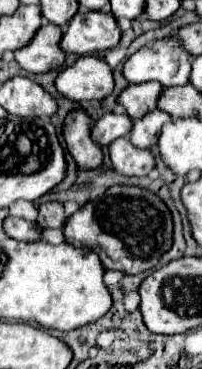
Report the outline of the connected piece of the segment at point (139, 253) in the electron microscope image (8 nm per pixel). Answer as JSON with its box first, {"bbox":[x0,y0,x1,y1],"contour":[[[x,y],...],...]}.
{"bbox":[64,186,172,274],"contour":[[[112,186],[102,198],[84,204],[64,224],[64,238],[68,244],[96,252],[106,270],[120,270],[124,274],[140,274],[158,264],[160,256],[172,246],[172,216],[166,204],[152,192],[134,186]]]}

